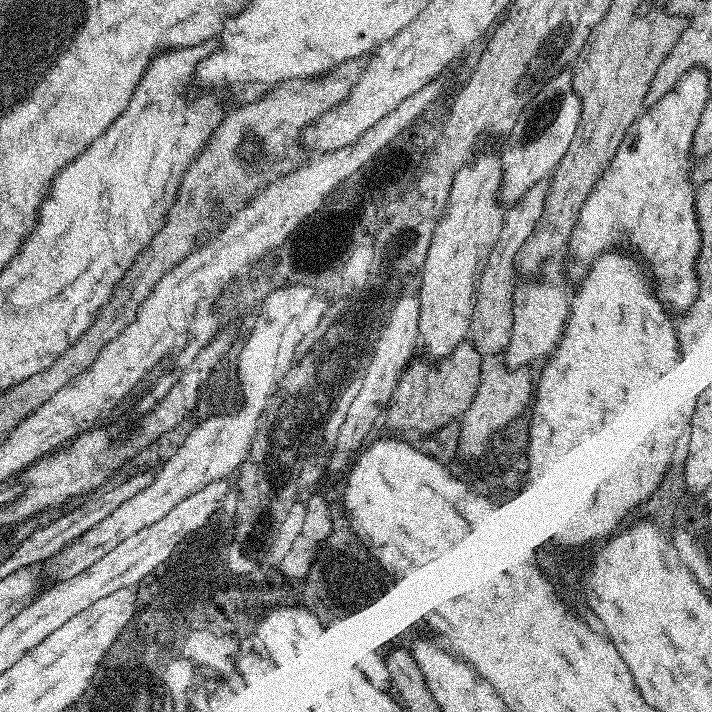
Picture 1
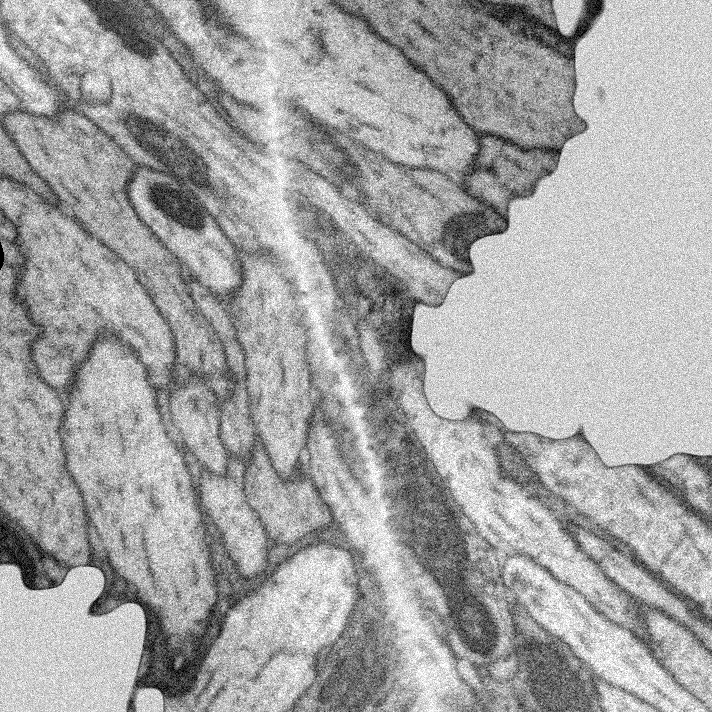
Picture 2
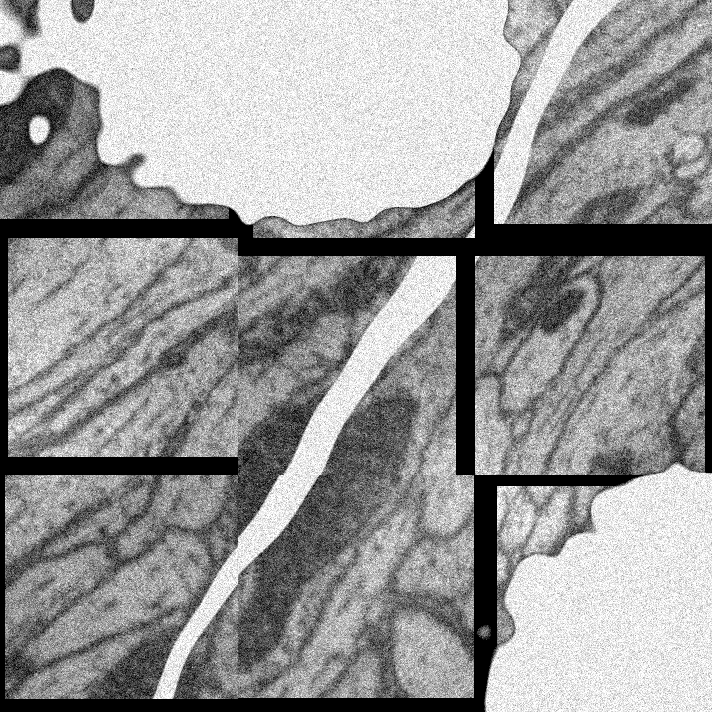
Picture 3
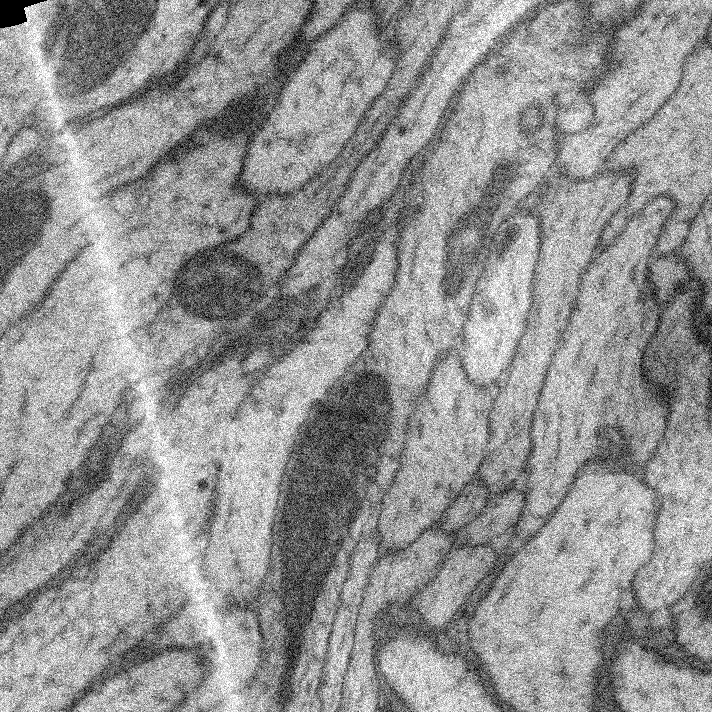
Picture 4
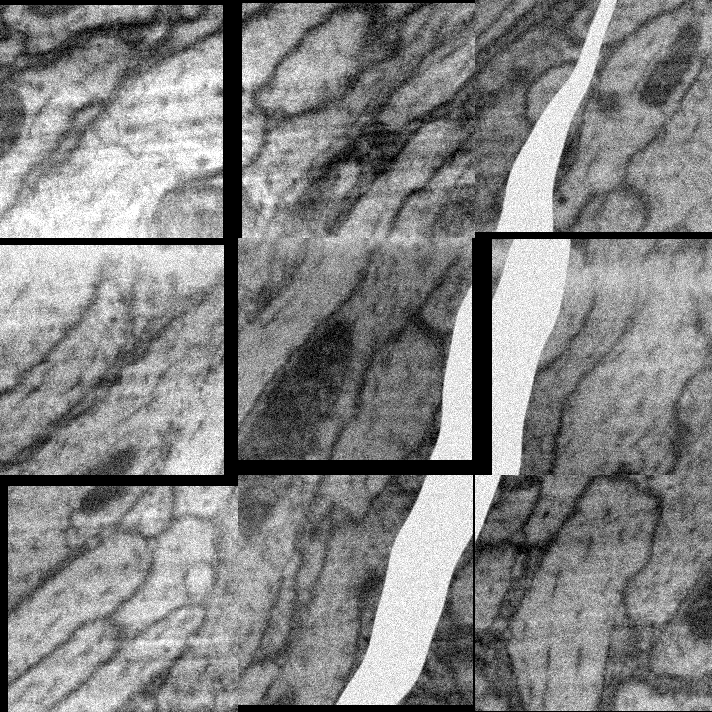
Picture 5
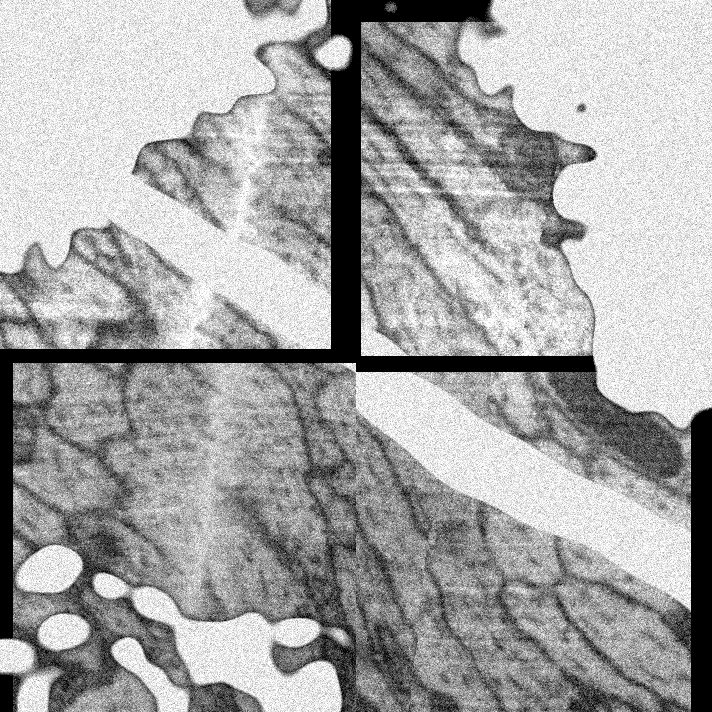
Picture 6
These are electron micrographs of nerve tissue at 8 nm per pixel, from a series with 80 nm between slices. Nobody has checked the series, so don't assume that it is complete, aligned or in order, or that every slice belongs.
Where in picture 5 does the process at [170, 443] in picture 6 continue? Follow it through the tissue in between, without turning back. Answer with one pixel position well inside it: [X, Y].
[701, 516]

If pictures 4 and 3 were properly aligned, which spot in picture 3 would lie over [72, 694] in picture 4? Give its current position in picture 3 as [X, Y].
[14, 560]

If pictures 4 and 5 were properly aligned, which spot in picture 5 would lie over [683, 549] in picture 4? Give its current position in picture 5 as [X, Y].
[684, 553]

